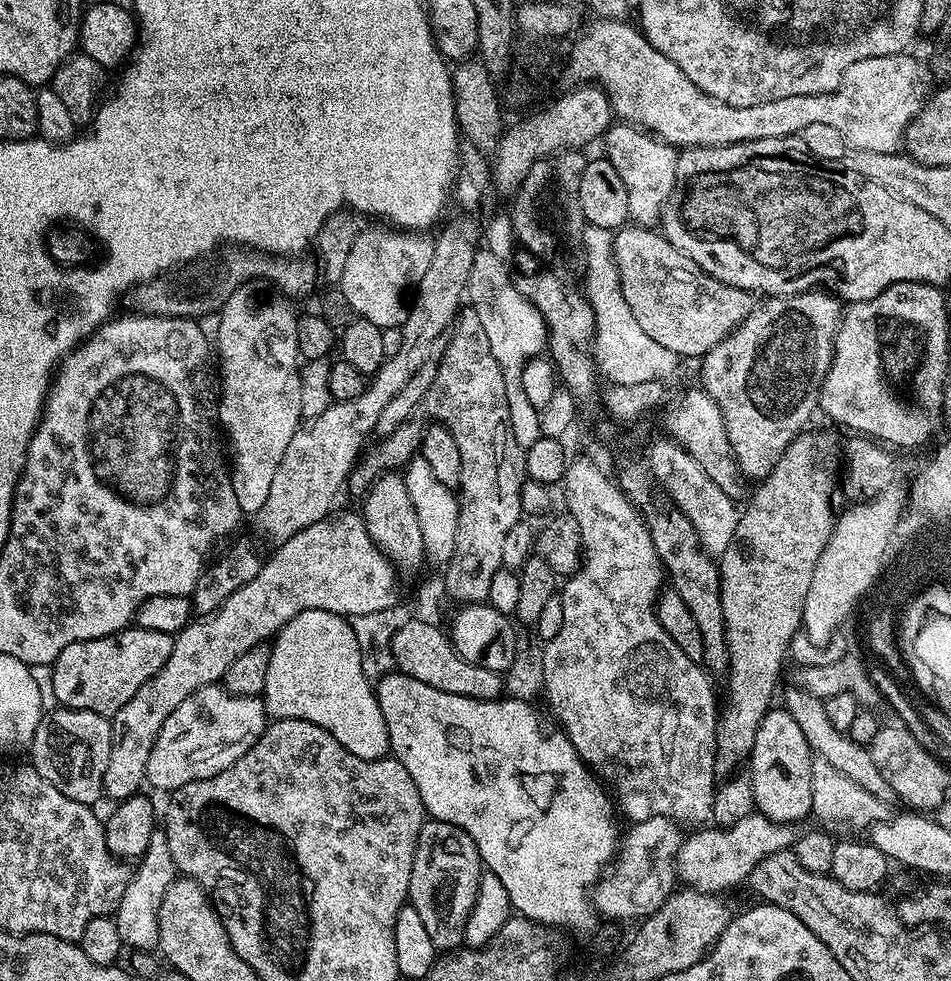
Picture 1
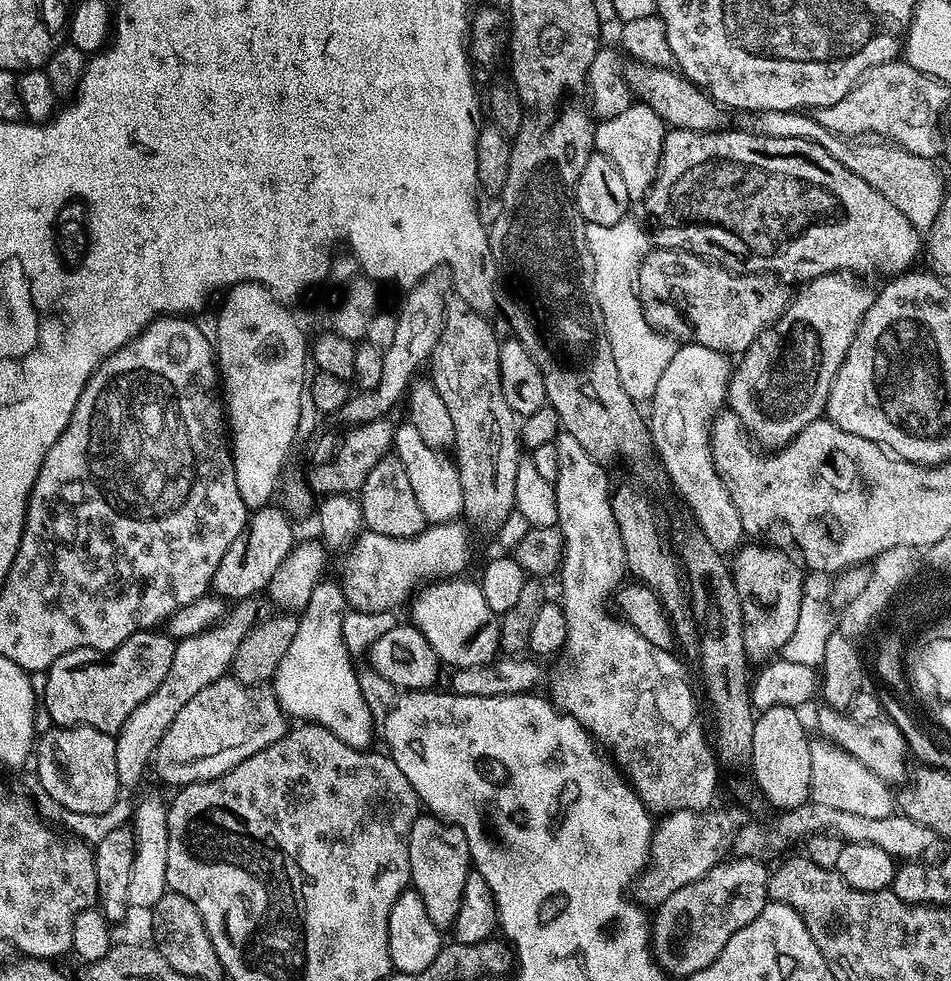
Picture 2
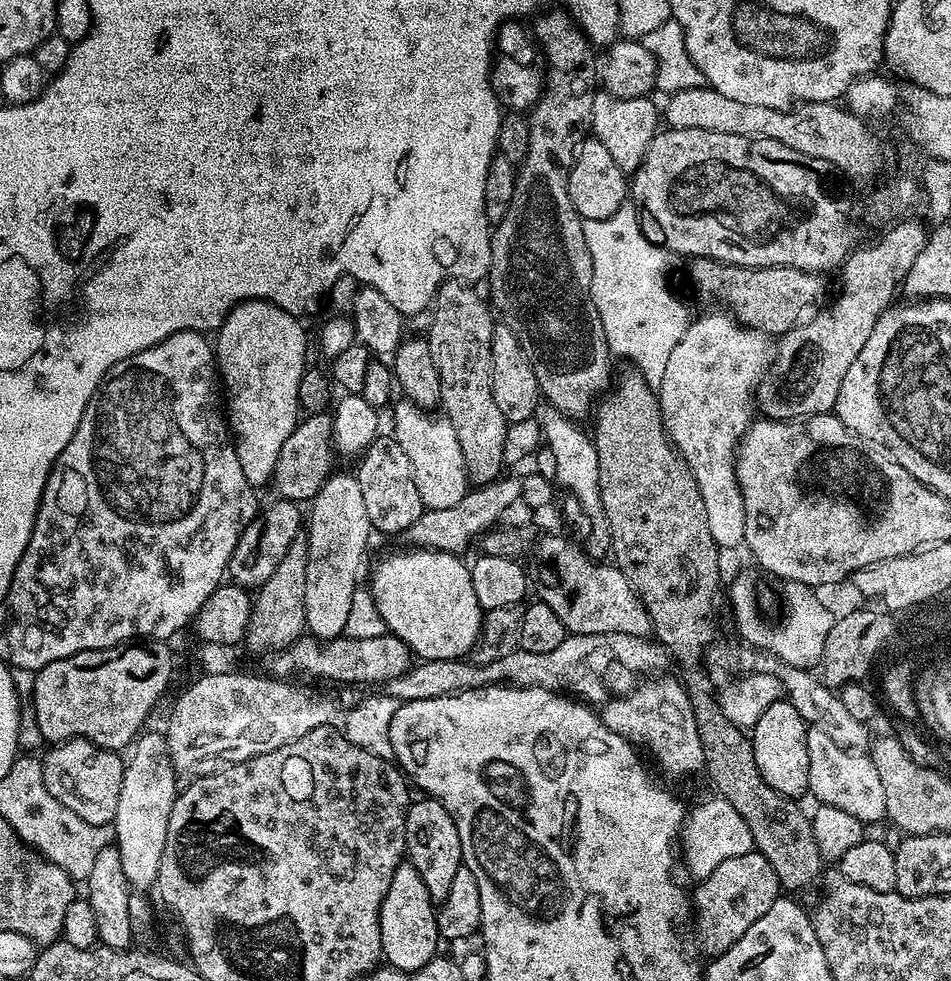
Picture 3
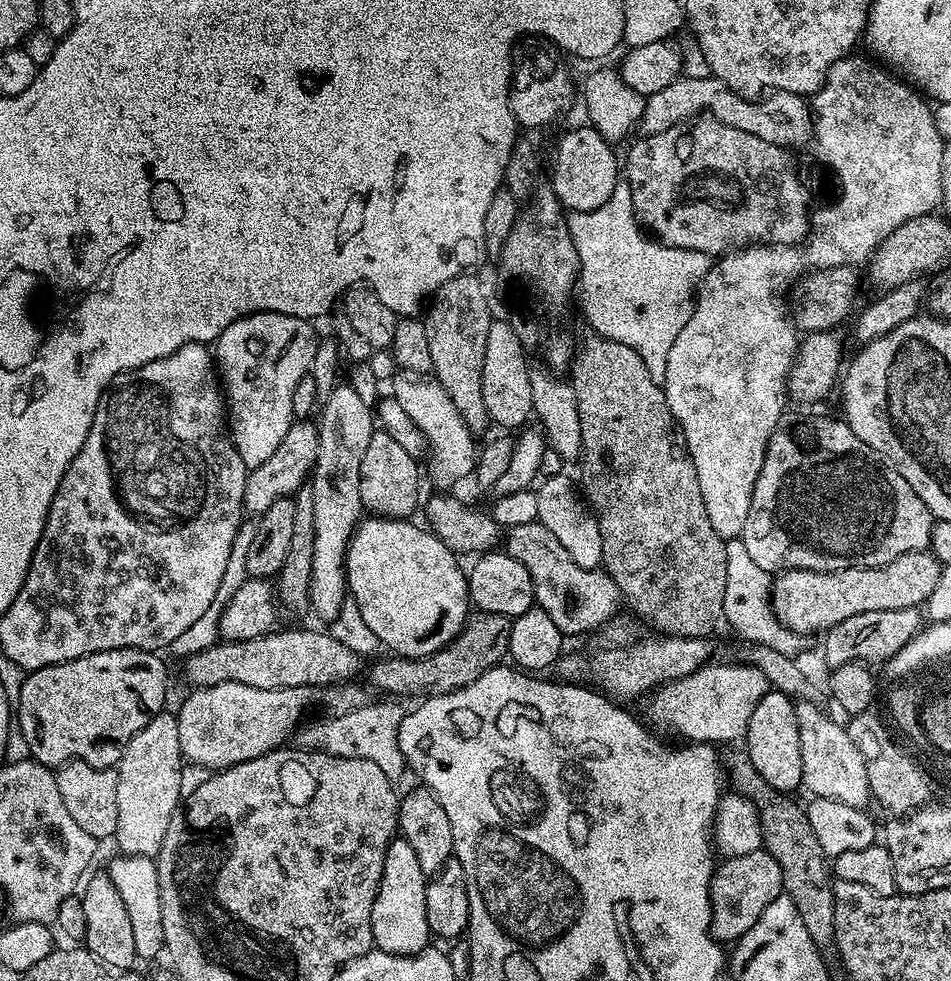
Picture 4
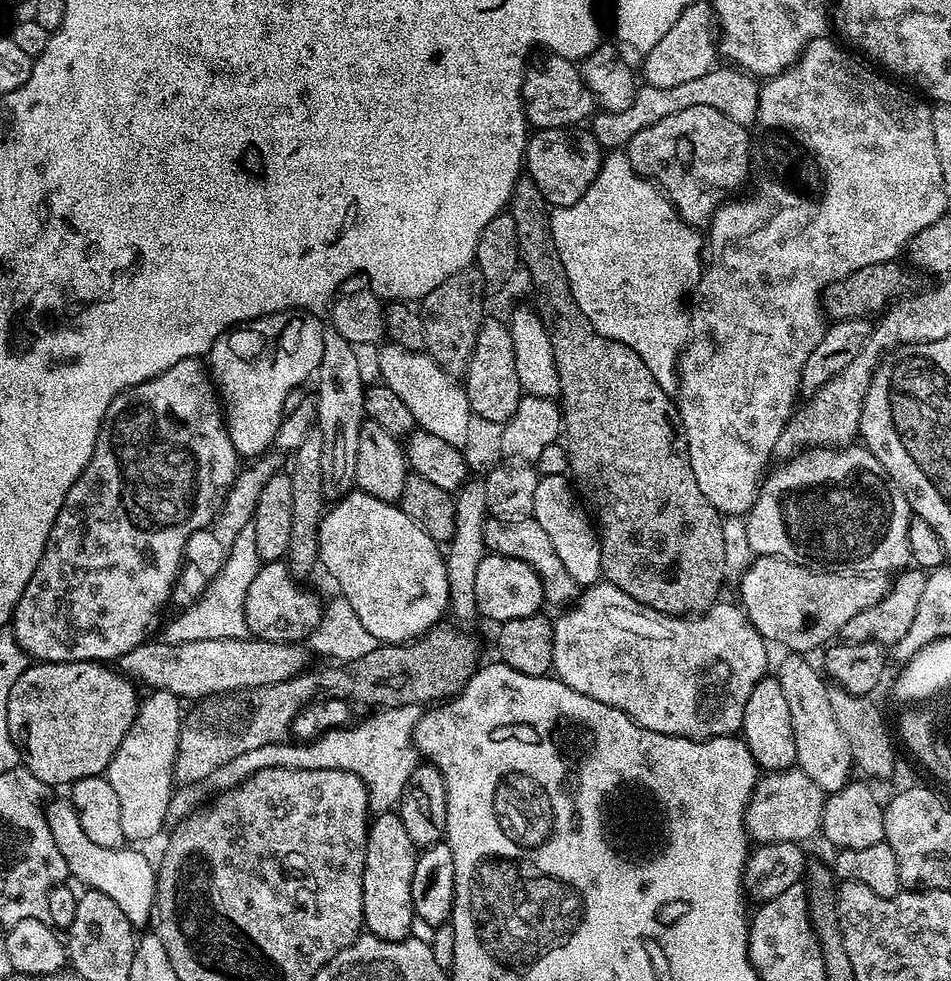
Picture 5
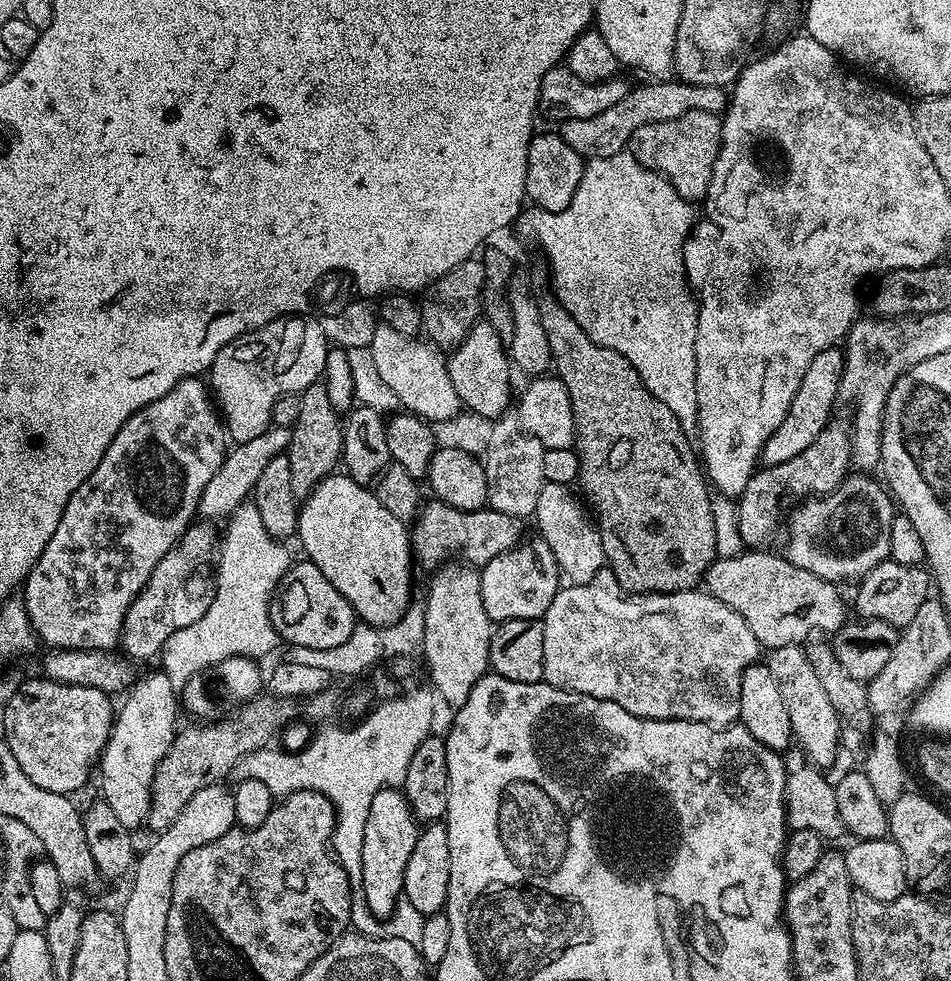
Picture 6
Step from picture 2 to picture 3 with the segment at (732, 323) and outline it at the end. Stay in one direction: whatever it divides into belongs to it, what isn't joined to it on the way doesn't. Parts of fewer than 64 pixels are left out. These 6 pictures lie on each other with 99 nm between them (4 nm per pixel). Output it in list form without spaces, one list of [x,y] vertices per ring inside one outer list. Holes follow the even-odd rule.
[[[696,258],[689,264],[692,265],[688,268],[688,276],[702,295],[721,296],[732,307],[731,315],[744,327],[767,333],[772,338],[789,332],[795,324],[800,323],[805,314],[811,313],[825,299],[825,277],[818,272],[786,266],[731,268],[711,258]]]

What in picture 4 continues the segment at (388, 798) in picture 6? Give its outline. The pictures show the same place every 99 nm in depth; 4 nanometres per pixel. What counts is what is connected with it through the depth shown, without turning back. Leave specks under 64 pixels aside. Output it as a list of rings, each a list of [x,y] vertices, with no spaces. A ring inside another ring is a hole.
[[[394,838],[388,844],[386,850],[386,862],[382,866],[382,878],[378,886],[378,892],[374,898],[374,910],[370,914],[370,926],[372,927],[372,942],[379,951],[395,956],[417,956],[418,953],[429,947],[432,931],[426,922],[426,890],[429,877],[418,866],[418,857],[410,842],[402,838]]]

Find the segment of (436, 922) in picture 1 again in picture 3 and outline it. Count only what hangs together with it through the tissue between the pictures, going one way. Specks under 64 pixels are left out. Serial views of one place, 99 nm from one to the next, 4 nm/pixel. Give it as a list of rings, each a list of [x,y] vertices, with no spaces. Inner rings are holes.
[[[413,799],[408,805],[406,814],[406,853],[407,863],[422,874],[422,882],[426,882],[426,890],[430,890],[433,901],[439,902],[450,894],[450,885],[454,883],[454,874],[462,866],[462,842],[458,838],[458,826],[454,826],[454,818],[434,799]]]

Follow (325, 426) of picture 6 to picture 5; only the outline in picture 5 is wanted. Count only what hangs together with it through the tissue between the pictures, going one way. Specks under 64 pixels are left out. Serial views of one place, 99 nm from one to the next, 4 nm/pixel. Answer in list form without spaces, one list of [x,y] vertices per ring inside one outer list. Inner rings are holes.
[[[314,430],[298,446],[295,452],[291,453],[292,469],[287,469],[286,474],[290,478],[290,486],[294,497],[292,525],[290,525],[290,546],[286,563],[293,576],[303,578],[312,572],[312,567],[317,567],[320,559],[320,547],[318,546],[318,529],[326,511],[326,499],[322,488],[322,444],[323,434]]]

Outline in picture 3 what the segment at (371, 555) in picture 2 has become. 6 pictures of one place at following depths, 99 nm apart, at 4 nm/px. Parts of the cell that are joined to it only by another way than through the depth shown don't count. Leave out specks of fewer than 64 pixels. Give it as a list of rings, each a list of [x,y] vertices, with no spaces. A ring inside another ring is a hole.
[[[501,475],[493,484],[473,487],[464,495],[458,506],[446,506],[446,510],[429,508],[407,530],[407,539],[413,540],[420,550],[439,550],[453,554],[464,554],[468,547],[475,545],[485,532],[497,527],[502,510],[510,506],[510,502],[521,499],[523,486],[521,477]]]

